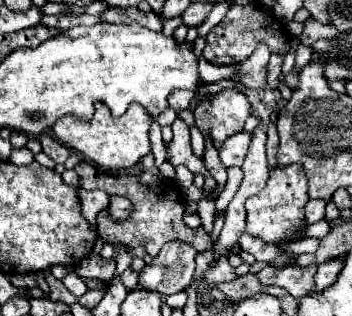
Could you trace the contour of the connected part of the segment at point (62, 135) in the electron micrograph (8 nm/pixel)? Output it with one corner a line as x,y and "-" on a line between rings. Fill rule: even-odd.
99,103
95,107
95,115
91,121
73,121
73,117
59,119
53,125
53,135
59,143
79,151
89,161
93,161
97,167
115,171
115,169
133,167
135,163
139,163
139,159
143,155
147,155
151,151
149,137
147,137
149,125
151,125
151,115
137,103
129,105
129,109
119,119
113,119
109,109

